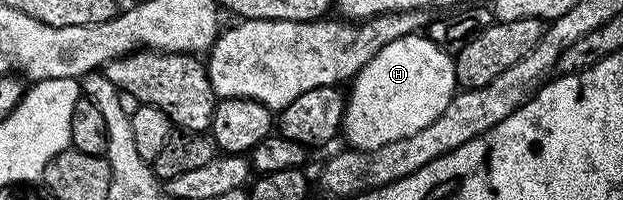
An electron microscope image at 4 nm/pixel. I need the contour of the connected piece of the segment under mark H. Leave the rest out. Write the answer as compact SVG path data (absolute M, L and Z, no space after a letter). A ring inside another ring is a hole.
M413 33L388 43L379 50L367 64L360 69L350 85L345 105L342 137L346 138L348 147L356 151L373 151L388 142L398 141L399 138L410 137L425 129L441 116L457 92L457 75L454 72L454 57L442 48L435 46L426 35Z

